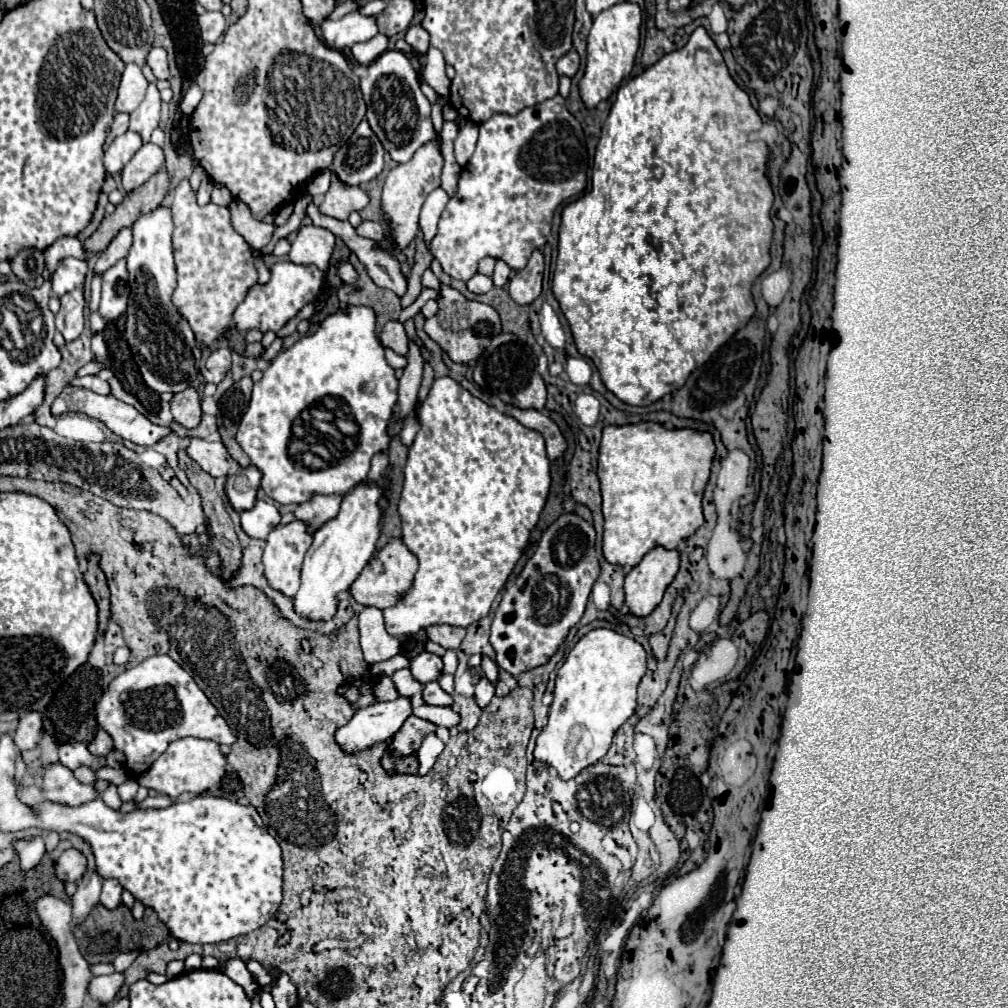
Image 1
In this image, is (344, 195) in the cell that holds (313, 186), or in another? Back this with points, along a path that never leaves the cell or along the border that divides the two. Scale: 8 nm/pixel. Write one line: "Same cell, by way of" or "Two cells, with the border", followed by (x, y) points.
Two cells, with the border (318, 200), (320, 200), (320, 198), (323, 197), (323, 195), (329, 190), (332, 172)

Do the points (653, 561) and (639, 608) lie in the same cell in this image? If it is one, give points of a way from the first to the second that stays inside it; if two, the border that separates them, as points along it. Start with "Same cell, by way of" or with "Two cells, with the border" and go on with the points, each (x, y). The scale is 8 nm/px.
Same cell, by way of (643, 599)

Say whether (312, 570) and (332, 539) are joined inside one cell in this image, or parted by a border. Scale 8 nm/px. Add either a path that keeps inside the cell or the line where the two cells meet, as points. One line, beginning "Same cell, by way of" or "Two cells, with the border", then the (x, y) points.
Same cell, by way of (322, 554)

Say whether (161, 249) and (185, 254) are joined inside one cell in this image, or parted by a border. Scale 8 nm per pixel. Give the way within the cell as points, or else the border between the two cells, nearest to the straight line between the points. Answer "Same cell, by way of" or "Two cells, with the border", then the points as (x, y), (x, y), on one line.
Two cells, with the border (169, 204), (175, 226), (173, 233), (173, 257), (175, 258), (177, 272), (177, 286), (171, 299), (177, 308)

